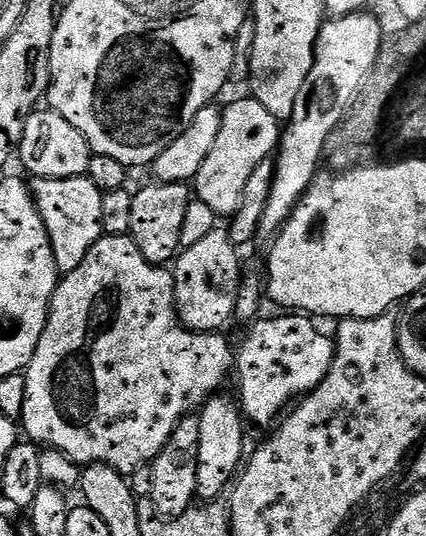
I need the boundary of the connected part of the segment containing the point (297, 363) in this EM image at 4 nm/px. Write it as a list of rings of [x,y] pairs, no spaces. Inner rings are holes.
[[[280,316],[284,317],[253,320],[247,326],[248,334],[236,353],[236,389],[240,392],[238,404],[251,424],[253,421],[256,425],[275,426],[293,402],[313,393],[318,383],[326,379],[336,354],[335,340],[329,334],[327,337],[312,322],[315,320],[311,316]]]

